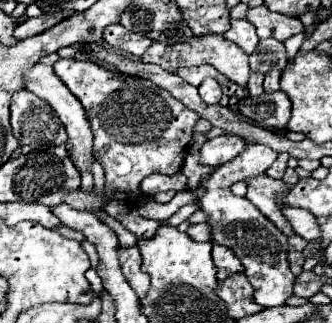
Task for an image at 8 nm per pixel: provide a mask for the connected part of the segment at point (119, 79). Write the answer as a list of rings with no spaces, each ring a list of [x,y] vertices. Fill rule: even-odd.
[[[59,58],[55,62],[55,74],[65,82],[65,86],[73,92],[73,96],[83,104],[85,116],[89,120],[89,126],[93,130],[95,138],[95,156],[99,164],[105,170],[105,190],[103,194],[93,192],[83,192],[83,190],[73,190],[67,194],[63,200],[75,210],[85,210],[85,212],[97,212],[103,210],[109,202],[125,202],[129,206],[135,206],[141,198],[141,182],[149,174],[175,174],[181,170],[183,160],[185,160],[185,150],[191,142],[193,136],[193,126],[199,120],[195,112],[185,108],[179,100],[175,100],[167,90],[155,86],[151,80],[143,78],[133,78],[133,76],[123,76],[123,74],[113,74],[107,72],[105,68],[87,62],[87,60],[75,60],[75,58]]]

